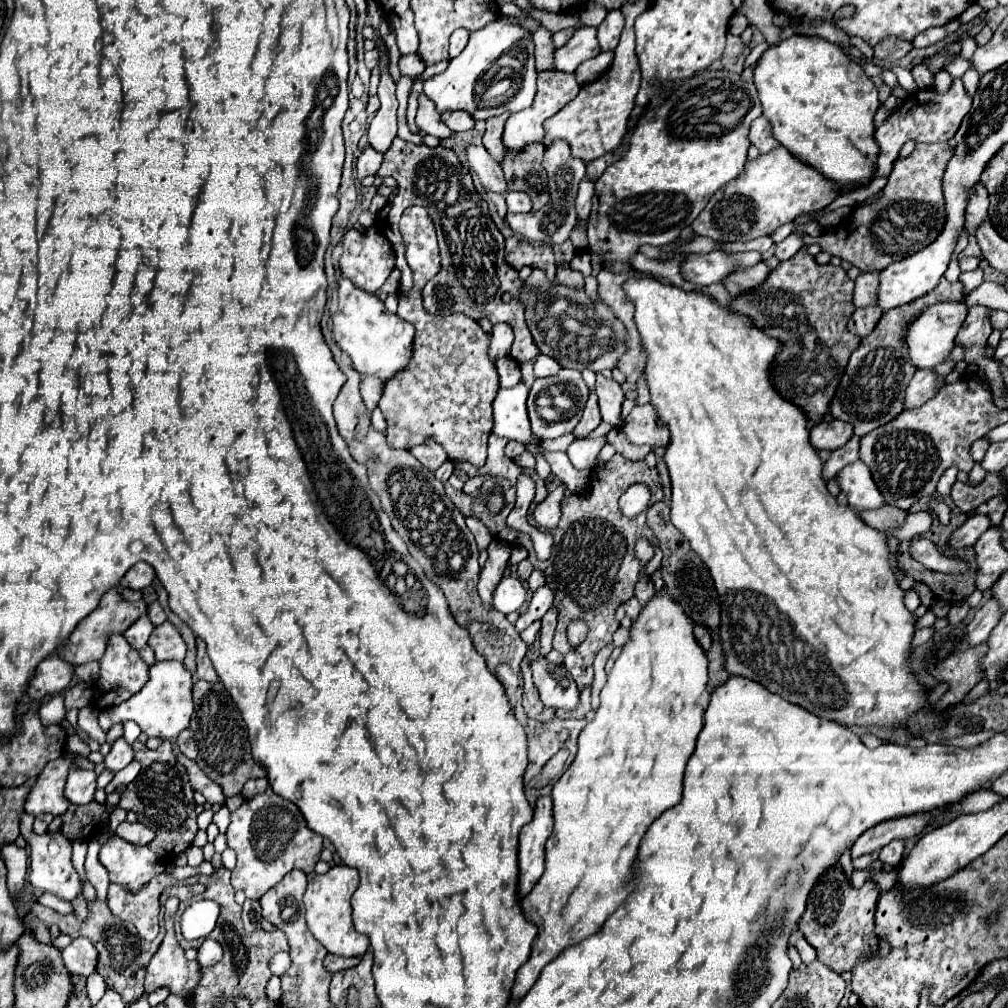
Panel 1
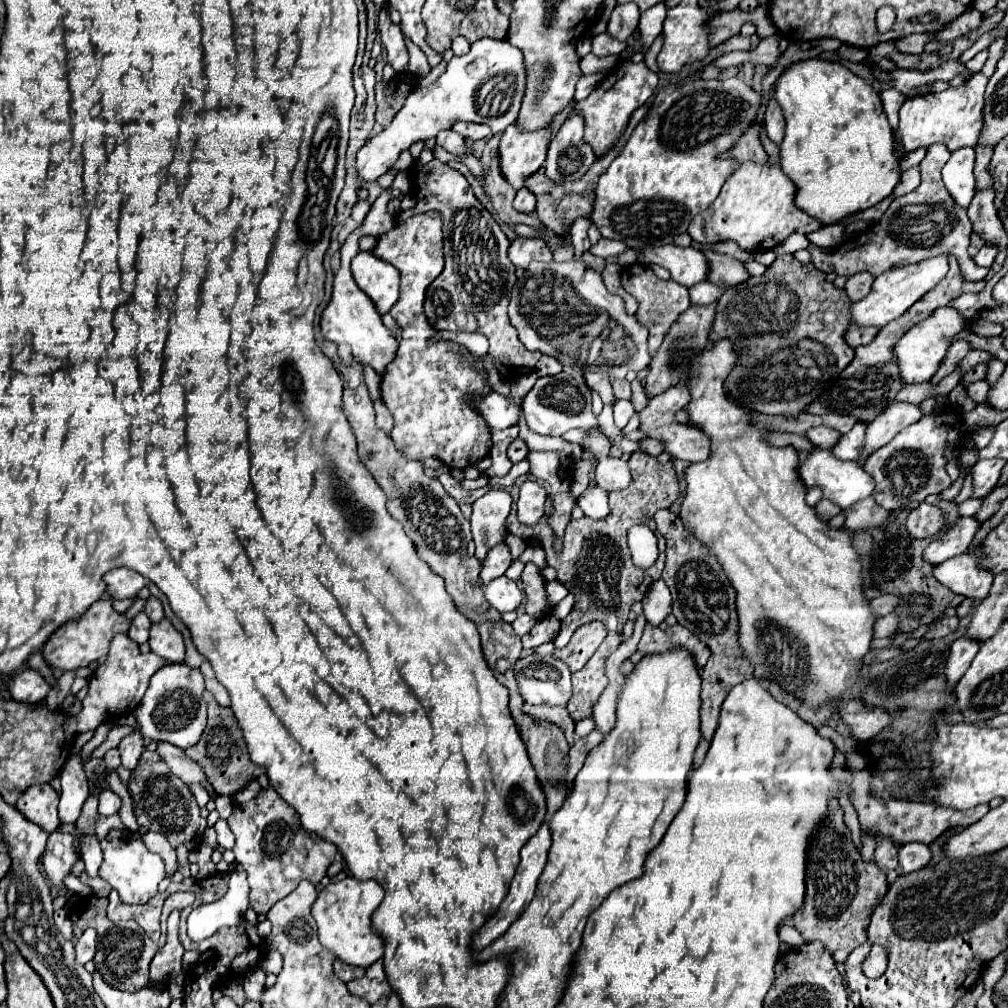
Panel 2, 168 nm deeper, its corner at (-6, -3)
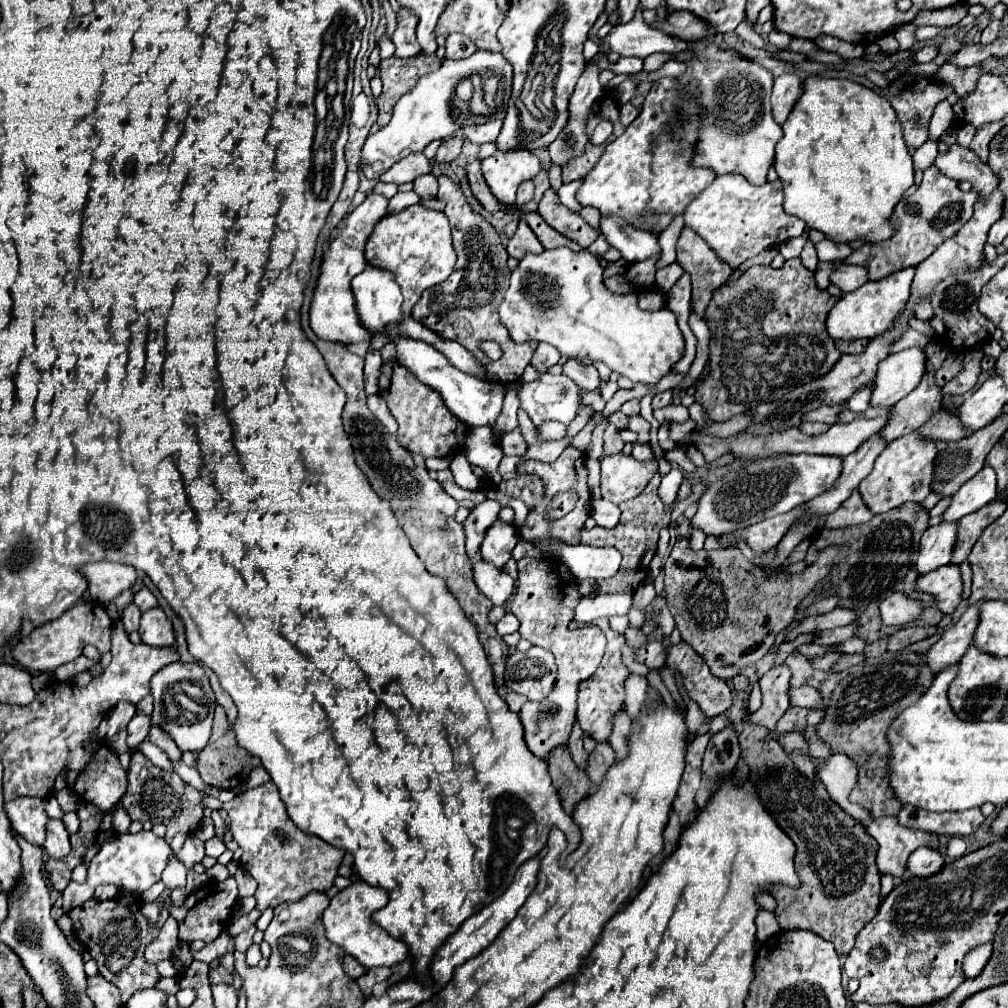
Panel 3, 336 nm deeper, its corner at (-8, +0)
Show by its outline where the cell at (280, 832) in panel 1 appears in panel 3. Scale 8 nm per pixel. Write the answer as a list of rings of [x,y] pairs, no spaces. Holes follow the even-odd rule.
[[[273,782],[247,790],[223,804],[231,818],[233,840],[241,846],[241,866],[257,880],[257,908],[277,908],[283,902],[297,902],[309,892],[327,892],[333,886],[345,850],[329,846],[317,836],[301,832],[285,812],[285,804]]]

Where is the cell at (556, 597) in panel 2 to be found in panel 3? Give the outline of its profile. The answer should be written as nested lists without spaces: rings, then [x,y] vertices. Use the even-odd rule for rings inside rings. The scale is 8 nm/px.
[[[507,612],[497,624],[495,624],[495,628],[497,628],[497,634],[501,634],[501,636],[505,636],[505,634],[511,634],[511,632],[515,632],[517,628],[519,628],[519,622],[515,620],[515,616],[511,614],[511,612]]]

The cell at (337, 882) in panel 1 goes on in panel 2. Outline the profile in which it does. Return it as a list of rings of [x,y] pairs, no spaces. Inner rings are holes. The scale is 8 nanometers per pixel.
[[[349,875],[337,883],[329,883],[327,887],[323,887],[311,909],[313,919],[317,923],[319,941],[331,953],[335,953],[337,959],[349,965],[359,965],[359,967],[373,965],[377,959],[383,957],[383,941],[371,931],[371,915],[383,901],[383,897],[385,889],[375,879],[361,881]]]

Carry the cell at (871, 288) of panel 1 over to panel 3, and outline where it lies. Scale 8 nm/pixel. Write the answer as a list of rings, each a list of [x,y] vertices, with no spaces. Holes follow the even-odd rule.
[[[833,262],[835,270],[831,272],[831,282],[835,286],[839,286],[843,292],[853,292],[857,290],[861,284],[865,284],[867,278],[867,270],[861,266],[853,266],[853,264],[845,264],[845,262]]]

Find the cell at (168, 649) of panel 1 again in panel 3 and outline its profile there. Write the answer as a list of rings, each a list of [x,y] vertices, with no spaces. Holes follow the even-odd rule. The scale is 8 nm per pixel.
[[[159,606],[141,614],[139,636],[145,644],[151,644],[151,646],[173,646],[175,644],[173,626]]]

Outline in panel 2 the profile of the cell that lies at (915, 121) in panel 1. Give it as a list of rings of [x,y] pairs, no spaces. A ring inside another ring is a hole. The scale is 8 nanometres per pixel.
[[[973,73],[959,87],[949,87],[941,93],[927,93],[907,99],[899,111],[899,125],[897,125],[899,141],[895,141],[895,157],[901,157],[903,153],[915,151],[919,147],[929,147],[933,143],[943,143],[947,145],[949,151],[961,147],[975,147],[983,127],[981,109],[985,85],[987,77],[983,73]]]

